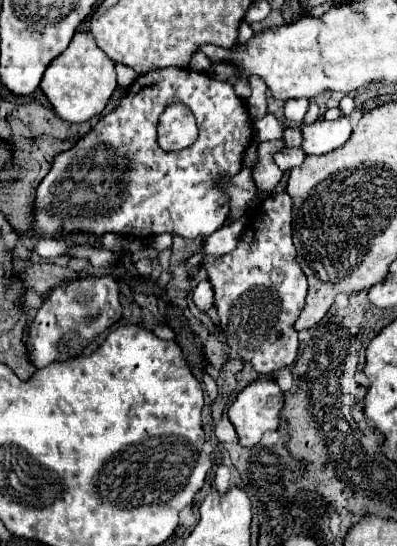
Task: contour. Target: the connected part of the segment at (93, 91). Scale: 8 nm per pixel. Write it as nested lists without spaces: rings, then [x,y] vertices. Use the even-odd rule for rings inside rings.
[[[78,31],[68,49],[62,51],[60,57],[48,65],[40,87],[58,117],[70,123],[88,121],[104,111],[110,95],[116,89],[114,61],[110,61],[110,57],[106,57],[106,53],[98,49],[92,33]]]

